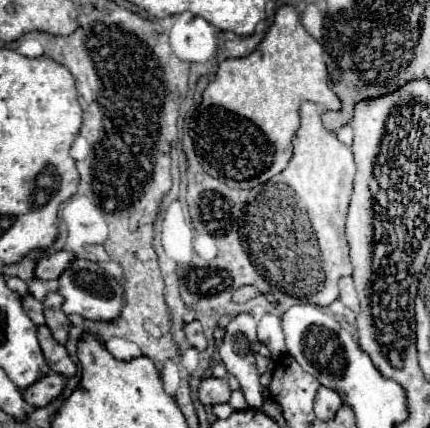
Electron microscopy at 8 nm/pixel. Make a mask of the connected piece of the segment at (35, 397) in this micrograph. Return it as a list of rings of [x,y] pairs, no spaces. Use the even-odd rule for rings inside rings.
[[[50,371],[40,381],[32,383],[30,387],[26,387],[22,397],[30,407],[44,407],[52,399],[56,399],[62,393],[62,389],[64,389],[64,377]]]

